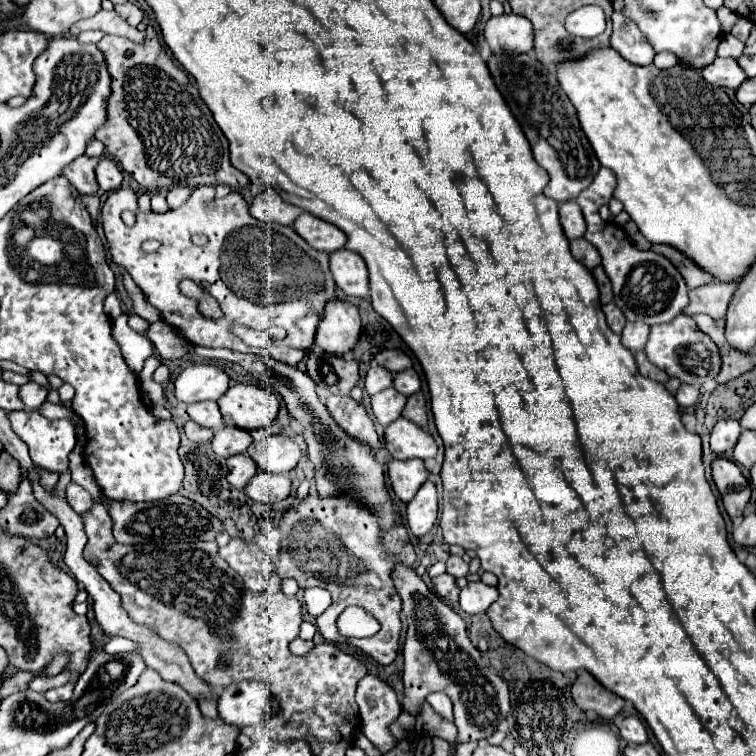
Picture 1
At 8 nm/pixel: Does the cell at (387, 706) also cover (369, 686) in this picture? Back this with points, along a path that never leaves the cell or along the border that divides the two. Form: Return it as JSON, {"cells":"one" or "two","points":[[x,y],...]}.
{"cells":"one","points":[[390,695],[377,683]]}

